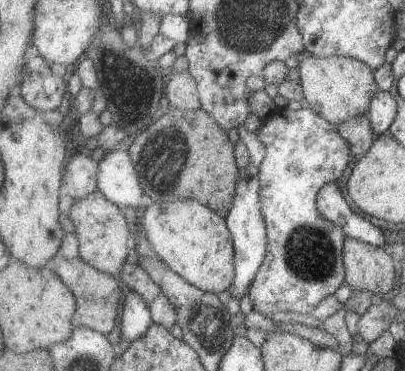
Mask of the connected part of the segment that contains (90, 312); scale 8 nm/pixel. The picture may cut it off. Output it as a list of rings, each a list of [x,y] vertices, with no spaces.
[[[77,232],[67,233],[64,244],[54,260],[48,264],[54,268],[76,293],[79,300],[79,312],[75,316],[75,326],[87,326],[103,332],[105,335],[116,330],[120,310],[128,291],[124,280],[113,274],[101,271],[95,266],[88,264],[81,255],[81,242]]]

